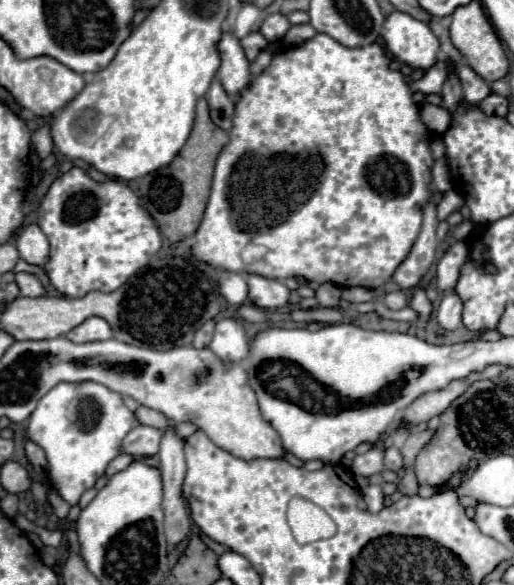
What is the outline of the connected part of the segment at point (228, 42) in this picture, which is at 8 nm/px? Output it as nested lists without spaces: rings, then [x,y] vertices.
[[[223,32],[219,42],[217,42],[221,66],[217,70],[217,78],[227,90],[227,94],[235,96],[239,94],[249,82],[251,82],[251,72],[249,72],[249,60],[239,44],[239,38],[231,32]]]

